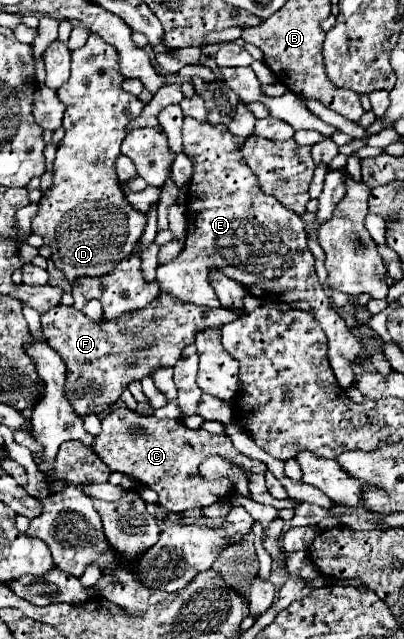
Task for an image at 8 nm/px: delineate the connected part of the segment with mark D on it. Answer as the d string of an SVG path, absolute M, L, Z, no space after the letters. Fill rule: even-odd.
M89 34L89 40L83 48L71 54L71 76L67 84L57 90L59 100L67 106L63 128L65 138L57 148L57 156L53 162L53 184L47 192L43 192L39 200L37 216L31 220L33 234L39 234L45 240L45 246L51 248L51 260L57 270L65 274L65 278L73 284L77 278L99 278L127 258L143 230L147 226L147 216L135 210L117 180L115 162L121 156L121 142L127 134L127 124L141 114L143 102L133 94L121 90L121 70L117 70L117 50L109 46L97 34Z

